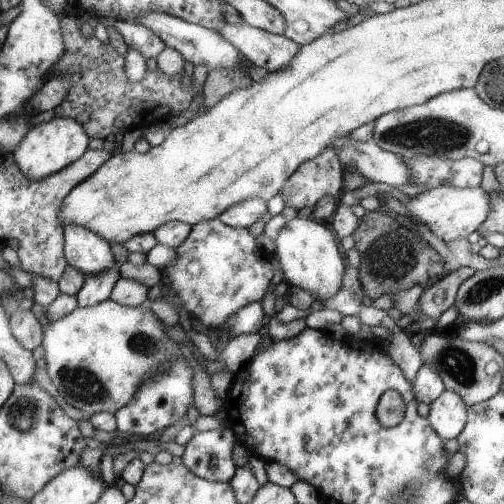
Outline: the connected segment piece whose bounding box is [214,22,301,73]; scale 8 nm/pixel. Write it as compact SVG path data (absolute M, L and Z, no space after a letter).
M223 22L220 29L214 30L236 45L248 62L270 73L285 69L301 47L284 34L275 35L244 22L237 25Z

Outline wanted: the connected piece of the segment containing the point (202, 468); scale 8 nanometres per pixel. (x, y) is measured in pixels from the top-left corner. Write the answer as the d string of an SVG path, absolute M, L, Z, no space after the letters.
M230 425L225 429L211 430L196 433L185 446L182 456L183 462L196 476L209 481L229 483L236 472L237 466L232 459L232 448L237 442L237 437Z

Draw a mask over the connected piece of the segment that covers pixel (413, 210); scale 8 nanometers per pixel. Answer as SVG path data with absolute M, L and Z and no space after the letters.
M440 185L410 197L403 206L414 219L428 226L438 238L450 242L467 238L477 230L479 225L483 224L491 210L491 197L482 185L465 189L452 185Z

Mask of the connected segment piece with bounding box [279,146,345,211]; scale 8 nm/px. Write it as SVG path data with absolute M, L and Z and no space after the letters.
M323 148L319 155L305 160L287 178L280 189L280 196L285 206L292 206L296 211L313 208L323 196L338 196L345 178L342 178L342 161L335 148Z

